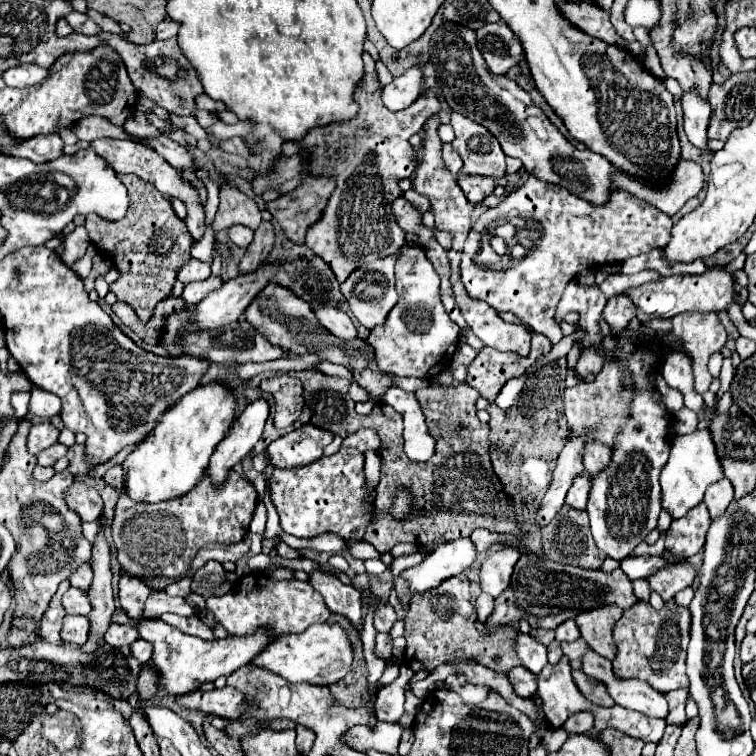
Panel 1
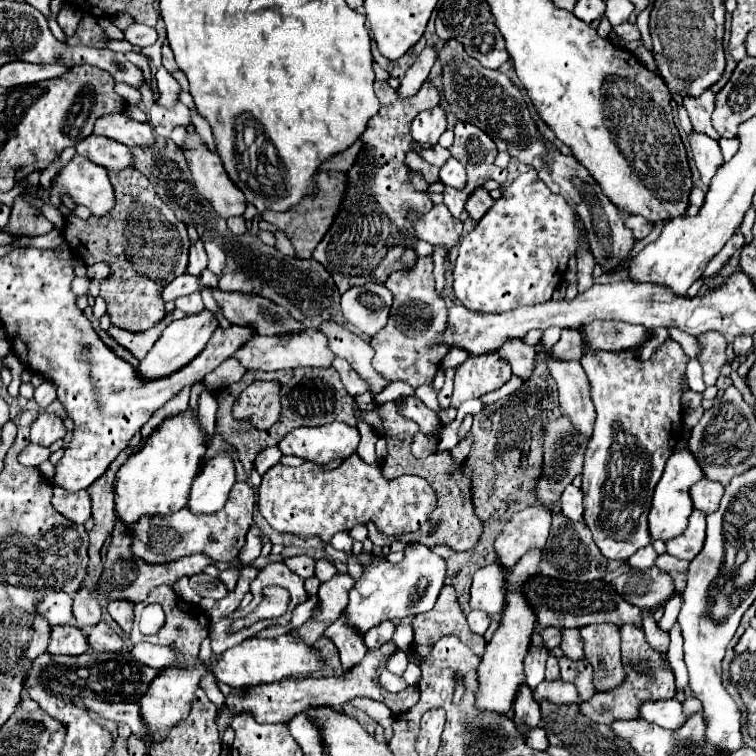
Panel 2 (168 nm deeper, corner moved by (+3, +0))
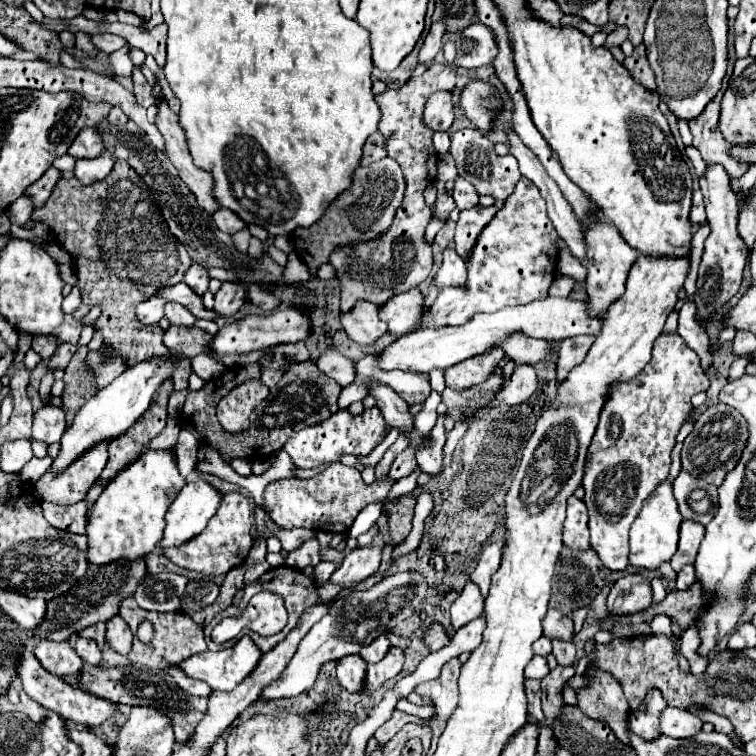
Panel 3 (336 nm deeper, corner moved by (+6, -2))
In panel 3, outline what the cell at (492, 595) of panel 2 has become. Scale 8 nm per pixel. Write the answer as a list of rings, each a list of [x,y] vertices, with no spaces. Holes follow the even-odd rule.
[[[468,581],[464,591],[460,593],[460,597],[454,601],[454,605],[450,609],[452,627],[460,629],[462,625],[466,625],[472,619],[480,617],[482,607],[484,607],[484,597],[482,597],[480,589],[476,589],[476,585],[472,585],[472,581]]]

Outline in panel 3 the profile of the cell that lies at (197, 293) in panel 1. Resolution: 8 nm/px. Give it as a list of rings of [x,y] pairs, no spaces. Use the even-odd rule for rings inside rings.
[[[168,303],[164,315],[170,319],[172,325],[188,325],[188,327],[192,327],[192,325],[198,321],[198,317],[194,317],[194,315],[192,315],[188,309],[184,309],[184,305],[180,305],[180,303]]]

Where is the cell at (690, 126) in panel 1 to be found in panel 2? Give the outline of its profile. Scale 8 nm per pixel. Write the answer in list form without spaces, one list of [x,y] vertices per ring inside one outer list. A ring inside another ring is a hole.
[[[693,133],[689,137],[689,143],[691,143],[697,169],[701,173],[701,181],[709,187],[709,181],[713,179],[717,169],[723,165],[721,147],[715,139],[707,139],[705,135],[699,135],[699,133]]]

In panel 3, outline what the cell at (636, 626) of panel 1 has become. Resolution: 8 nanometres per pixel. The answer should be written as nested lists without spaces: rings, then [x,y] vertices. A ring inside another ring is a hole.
[[[650,689],[644,697],[642,705],[628,713],[628,725],[630,731],[636,733],[642,739],[654,739],[660,735],[658,715],[664,711],[666,701],[658,689]]]

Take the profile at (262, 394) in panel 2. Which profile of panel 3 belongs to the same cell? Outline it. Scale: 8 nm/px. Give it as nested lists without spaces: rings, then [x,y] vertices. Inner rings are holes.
[[[244,381],[234,387],[220,403],[218,403],[218,421],[230,433],[242,433],[248,429],[248,421],[252,409],[260,405],[269,396],[269,388],[262,381]]]

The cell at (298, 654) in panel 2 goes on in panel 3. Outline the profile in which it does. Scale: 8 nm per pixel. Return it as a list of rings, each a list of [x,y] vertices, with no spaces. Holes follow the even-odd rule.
[[[244,635],[232,647],[216,653],[204,651],[192,655],[190,659],[182,661],[180,667],[186,671],[186,675],[206,681],[212,689],[230,691],[240,681],[244,681],[252,669],[256,669],[260,657],[262,653],[256,649],[256,643]]]

